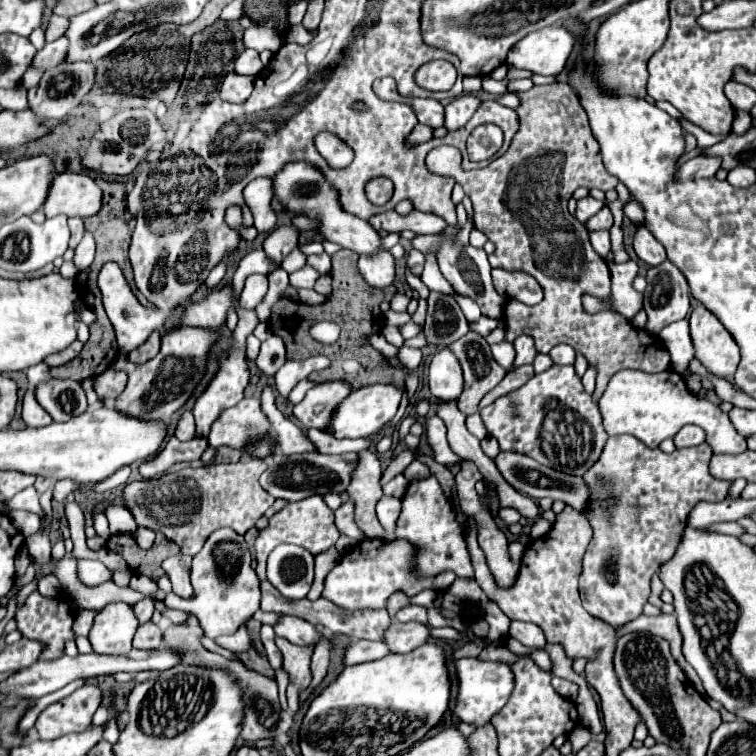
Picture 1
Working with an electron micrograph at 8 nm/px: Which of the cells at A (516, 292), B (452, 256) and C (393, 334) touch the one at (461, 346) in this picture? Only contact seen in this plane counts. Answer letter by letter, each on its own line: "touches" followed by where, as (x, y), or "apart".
A: apart
B: apart
C: apart

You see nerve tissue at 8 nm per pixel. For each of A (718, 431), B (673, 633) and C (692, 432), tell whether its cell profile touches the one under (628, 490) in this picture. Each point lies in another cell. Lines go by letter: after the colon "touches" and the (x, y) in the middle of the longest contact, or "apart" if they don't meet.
A: touches (636, 438)
B: touches (629, 620)
C: touches (691, 446)

